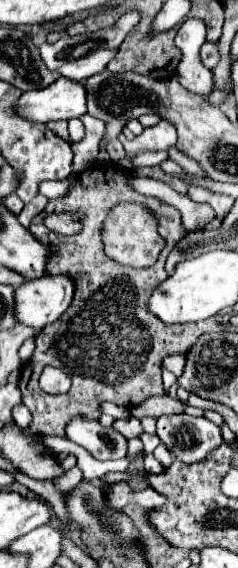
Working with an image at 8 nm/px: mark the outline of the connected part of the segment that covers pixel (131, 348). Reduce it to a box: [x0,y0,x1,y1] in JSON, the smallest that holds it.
[18,164,222,436]

